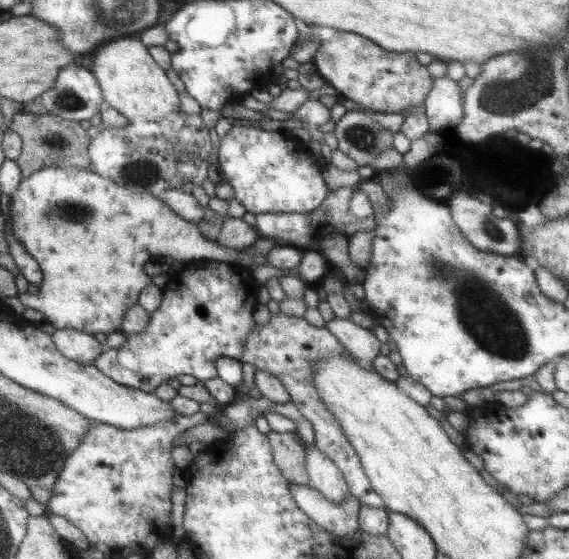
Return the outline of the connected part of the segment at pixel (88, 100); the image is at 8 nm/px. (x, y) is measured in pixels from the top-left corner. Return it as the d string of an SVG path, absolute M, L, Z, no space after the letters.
M66 65L48 90L39 95L50 115L84 121L99 111L103 97L94 74L80 65Z

